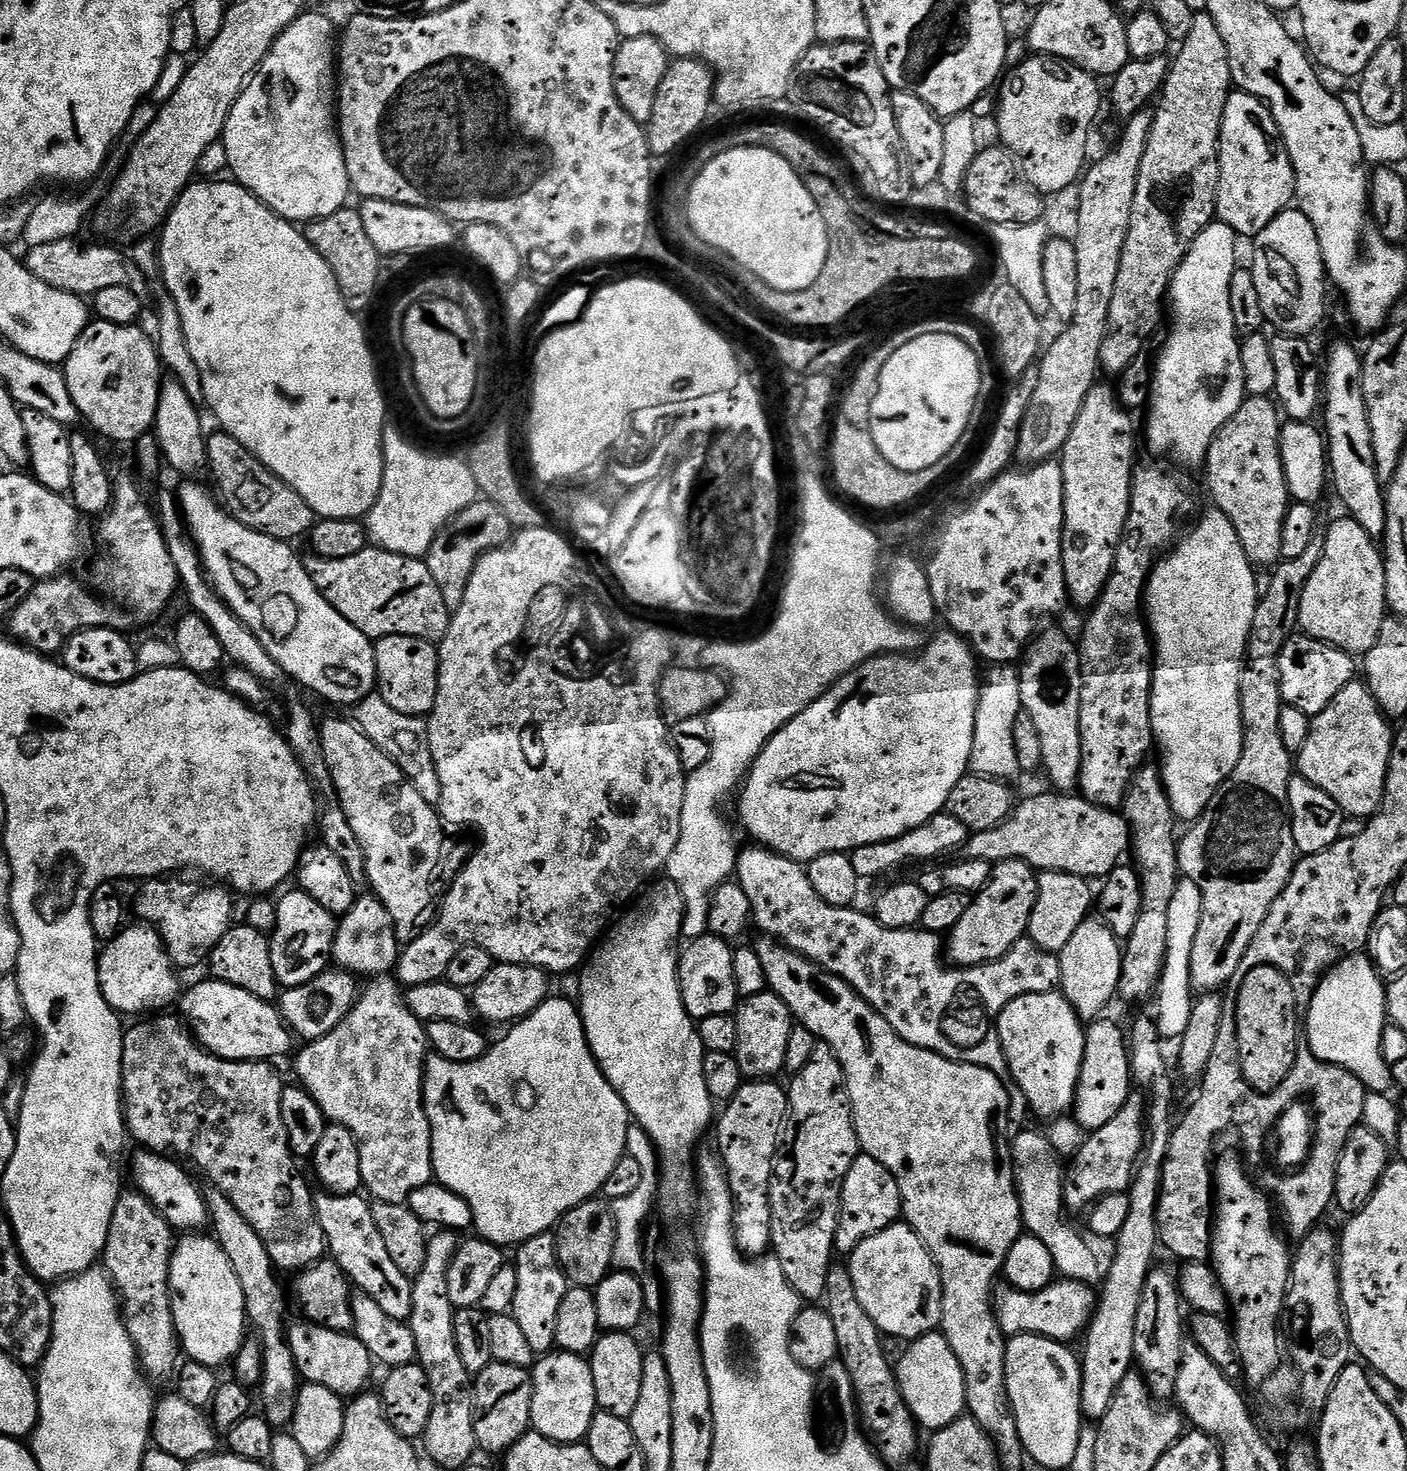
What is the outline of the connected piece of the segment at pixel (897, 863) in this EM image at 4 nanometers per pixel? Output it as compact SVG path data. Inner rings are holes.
M947 810L935 816L930 822L926 822L922 826L918 826L914 830L910 830L906 834L902 834L893 840L886 842L874 842L870 846L862 846L856 848L850 854L852 857L852 865L854 866L854 874L858 874L861 881L876 880L879 876L888 876L891 872L896 872L899 868L904 868L907 864L924 864L936 862L939 856L944 856L947 852L959 853L967 844L969 838L969 830L966 826L962 826L962 822L958 822L958 818L954 818Z

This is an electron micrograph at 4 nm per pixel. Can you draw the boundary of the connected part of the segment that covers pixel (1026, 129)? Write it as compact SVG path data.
M1032 54L1029 57L1029 60L1022 61L1012 73L1009 71L999 81L1000 105L995 105L994 121L996 120L996 132L1000 135L999 143L1012 153L1025 182L1041 196L1047 197L1055 191L1075 185L1085 171L1086 161L1089 159L1088 135L1100 112L1102 88L1100 92L1096 85L1099 84L1097 77L1076 64L1043 54Z

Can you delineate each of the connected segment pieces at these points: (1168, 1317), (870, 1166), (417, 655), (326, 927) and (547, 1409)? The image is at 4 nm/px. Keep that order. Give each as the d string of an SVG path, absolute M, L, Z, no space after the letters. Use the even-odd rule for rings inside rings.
M1153 1267L1142 1290L1142 1302L1138 1302L1138 1319L1134 1322L1134 1350L1136 1364L1148 1383L1148 1390L1157 1401L1171 1401L1176 1395L1176 1379L1186 1343L1186 1316L1178 1280L1166 1269Z
M859 1155L850 1166L842 1186L840 1217L836 1231L836 1252L850 1254L866 1238L884 1231L901 1219L898 1182L882 1162L866 1155Z
M387 636L375 641L375 646L378 695L401 714L427 717L438 694L440 654L437 645L413 636Z
M293 890L279 897L276 905L276 928L270 934L272 969L280 986L297 988L321 976L332 960L332 943L336 937L337 917L329 914L314 898Z
M553 1350L537 1359L531 1373L531 1427L555 1444L578 1444L587 1441L590 1422L598 1411L591 1363L575 1352Z

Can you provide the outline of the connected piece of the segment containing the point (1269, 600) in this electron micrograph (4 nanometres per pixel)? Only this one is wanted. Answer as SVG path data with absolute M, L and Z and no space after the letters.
M1317 534L1314 542L1310 542L1309 548L1300 557L1281 560L1271 569L1272 577L1268 580L1268 589L1265 592L1263 589L1256 601L1248 651L1244 666L1240 669L1244 749L1238 758L1238 766L1234 766L1204 813L1197 820L1191 821L1189 828L1192 829L1185 836L1183 833L1178 840L1178 862L1183 879L1202 890L1202 922L1198 926L1198 935L1194 938L1194 950L1190 950L1192 987L1200 994L1219 993L1225 986L1232 984L1232 976L1238 970L1254 934L1258 934L1258 926L1262 926L1270 906L1274 906L1278 894L1282 894L1292 871L1296 869L1298 853L1288 814L1288 791L1294 775L1294 756L1286 750L1286 742L1282 742L1282 726L1279 724L1286 705L1280 689L1278 658L1286 642L1297 631L1302 590L1306 590L1306 582L1310 582L1310 574L1314 574L1314 566L1318 566L1323 549L1323 535Z

